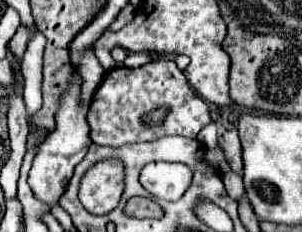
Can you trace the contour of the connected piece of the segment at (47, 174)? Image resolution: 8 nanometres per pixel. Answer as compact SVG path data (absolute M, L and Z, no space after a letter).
M74 73L72 85L70 89L62 95L62 105L60 111L56 113L56 129L52 133L46 135L44 143L40 145L38 155L32 161L32 169L28 175L28 185L32 187L32 193L38 201L46 203L46 205L56 205L62 197L62 193L66 191L66 185L72 177L74 167L84 159L88 147L90 147L90 139L88 139L88 123L86 123L86 113L88 109L82 109L78 105L78 97L80 97L80 83L82 77L78 73Z

